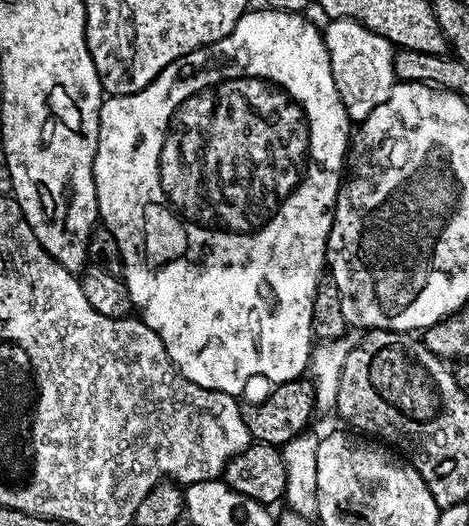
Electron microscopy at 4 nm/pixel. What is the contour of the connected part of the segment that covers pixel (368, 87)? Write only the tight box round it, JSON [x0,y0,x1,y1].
[323,19,395,121]

